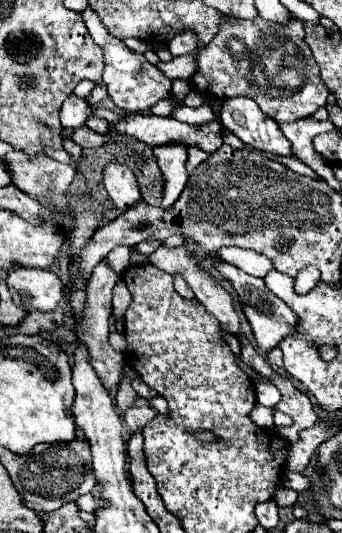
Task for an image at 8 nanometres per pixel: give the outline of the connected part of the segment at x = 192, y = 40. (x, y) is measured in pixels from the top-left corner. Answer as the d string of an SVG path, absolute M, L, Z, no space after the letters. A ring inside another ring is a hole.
M182 30L180 34L176 34L176 36L168 42L172 56L188 54L188 52L194 50L196 44L198 44L198 36L194 34L194 30Z

